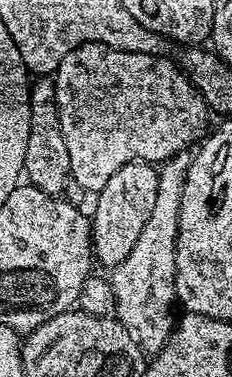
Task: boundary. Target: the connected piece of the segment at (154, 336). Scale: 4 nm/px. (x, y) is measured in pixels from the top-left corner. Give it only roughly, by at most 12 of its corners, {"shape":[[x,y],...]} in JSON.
{"shape":[[193,154],[158,169],[138,243],[110,273],[114,316],[145,354],[178,320],[176,240]]}

